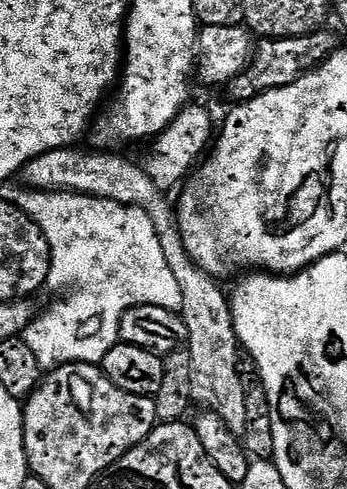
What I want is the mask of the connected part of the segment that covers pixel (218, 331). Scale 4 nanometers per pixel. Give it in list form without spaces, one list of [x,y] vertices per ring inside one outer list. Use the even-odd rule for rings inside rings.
[[[68,146],[59,149],[49,150],[45,154],[37,155],[23,168],[23,176],[30,182],[28,183],[35,189],[46,190],[68,190],[73,193],[99,196],[101,199],[115,200],[117,203],[127,204],[133,207],[143,208],[148,216],[151,217],[152,223],[155,225],[156,235],[160,239],[163,255],[167,259],[171,271],[175,273],[176,279],[183,289],[184,305],[181,310],[181,316],[188,327],[189,337],[187,340],[187,350],[192,358],[194,365],[194,382],[192,387],[192,400],[197,404],[209,404],[213,407],[213,411],[218,418],[222,418],[225,413],[225,407],[232,405],[237,407],[237,411],[243,411],[249,407],[249,400],[245,393],[245,385],[237,371],[237,357],[233,353],[227,354],[225,357],[215,353],[220,347],[225,346],[236,336],[233,323],[233,312],[230,300],[222,289],[217,285],[218,280],[207,274],[197,263],[190,257],[186,251],[185,242],[182,239],[181,227],[178,225],[176,206],[173,201],[166,196],[168,195],[156,183],[153,178],[146,173],[142,164],[133,163],[131,160],[119,155],[120,152],[111,149],[79,149],[80,147]]]

